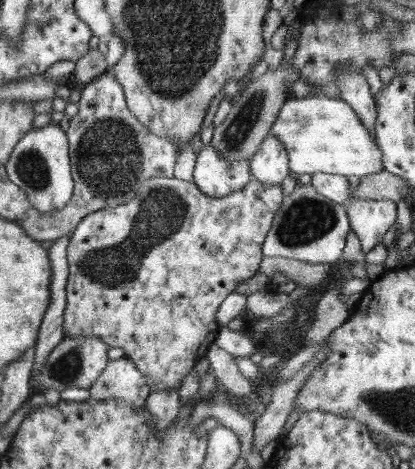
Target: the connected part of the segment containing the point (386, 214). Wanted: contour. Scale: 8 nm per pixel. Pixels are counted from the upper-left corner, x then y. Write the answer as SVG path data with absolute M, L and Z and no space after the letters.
M350 200L346 208L350 230L358 236L362 252L370 252L378 244L386 244L394 220L396 220L396 206L388 200Z

